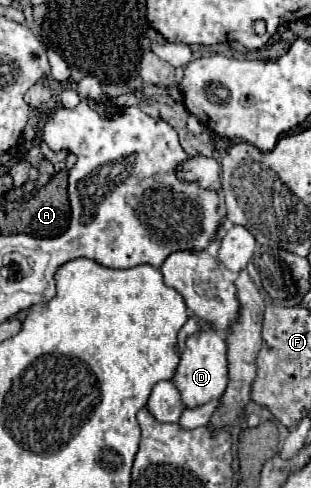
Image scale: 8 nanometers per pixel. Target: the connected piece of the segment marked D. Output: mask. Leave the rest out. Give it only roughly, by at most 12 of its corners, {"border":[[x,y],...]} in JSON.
{"border":[[219,331],[187,339],[173,383],[187,409],[227,387]]}

